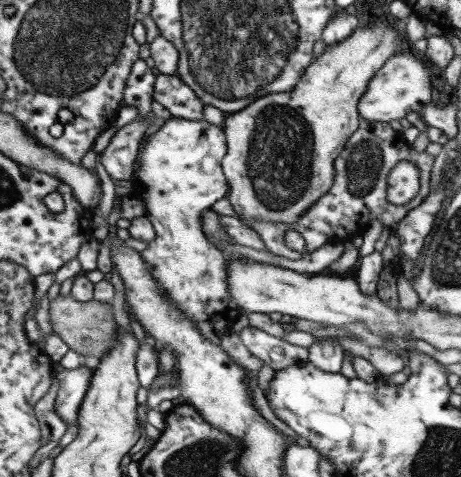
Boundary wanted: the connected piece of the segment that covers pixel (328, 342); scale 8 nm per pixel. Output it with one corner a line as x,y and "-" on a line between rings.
316,338
314,344
308,346
308,361
312,362
314,366
326,371
326,372
338,372
342,368
342,362
344,362
345,351
342,350
342,344
340,344
337,338

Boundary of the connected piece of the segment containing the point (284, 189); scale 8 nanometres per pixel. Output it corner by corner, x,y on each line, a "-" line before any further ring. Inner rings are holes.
368,15
352,36
326,46
319,57
313,58
292,90
266,94
246,109
228,114
222,124
227,154
221,164
229,187
227,197
238,219
244,218
246,225
248,221
294,224
332,189
336,158
344,150
348,138
359,128
358,101
368,89
368,81
390,57
406,51
395,26
393,21
384,23
378,16

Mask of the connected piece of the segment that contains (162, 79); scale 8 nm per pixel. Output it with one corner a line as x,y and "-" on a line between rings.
160,73
156,76
152,98
157,106
166,108
171,117
204,120
204,102
178,75

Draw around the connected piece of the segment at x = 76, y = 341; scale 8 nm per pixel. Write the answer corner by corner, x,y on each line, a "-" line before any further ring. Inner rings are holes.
59,295
50,301
49,313
54,334
66,342
70,349
90,361
97,361
104,352
116,346
116,321
112,303
105,303
92,299
88,302
78,302
70,295

